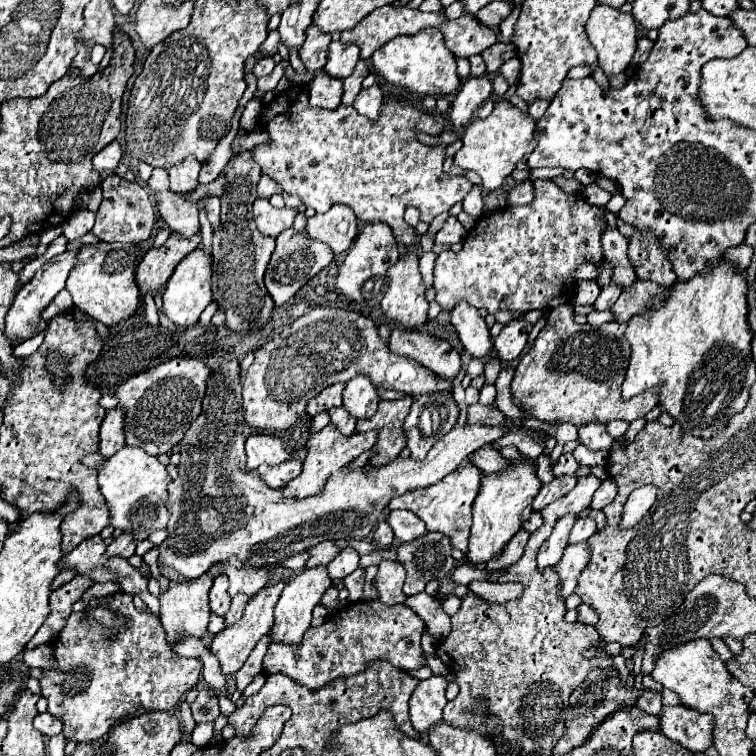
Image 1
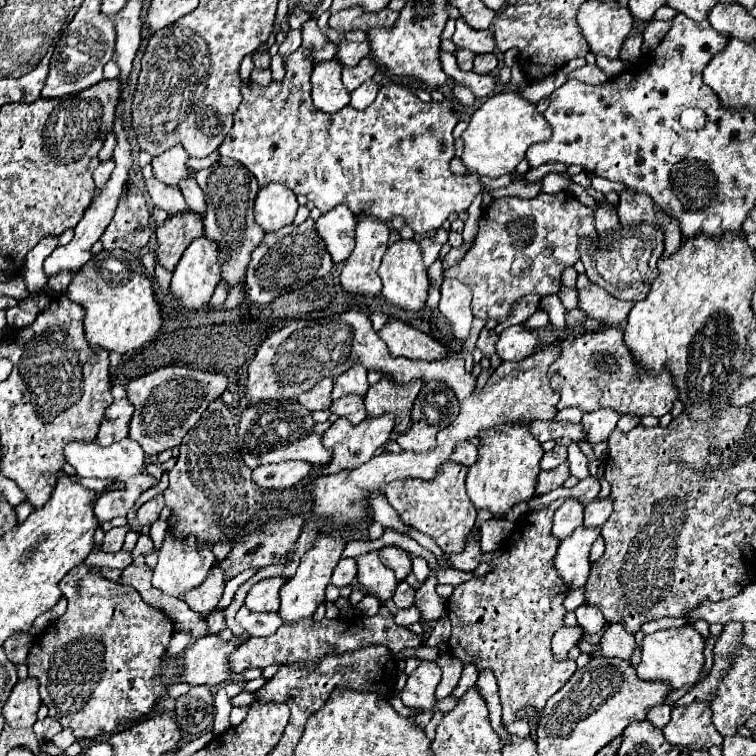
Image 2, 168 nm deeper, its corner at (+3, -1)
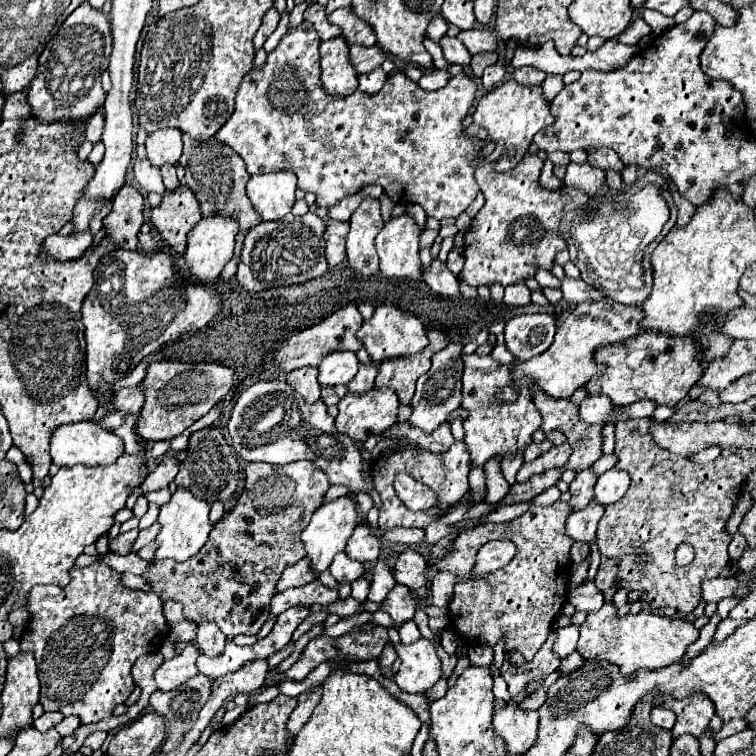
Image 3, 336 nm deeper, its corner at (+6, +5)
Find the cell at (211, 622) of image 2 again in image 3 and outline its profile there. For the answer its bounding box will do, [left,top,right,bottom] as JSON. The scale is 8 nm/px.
[196,620,226,656]

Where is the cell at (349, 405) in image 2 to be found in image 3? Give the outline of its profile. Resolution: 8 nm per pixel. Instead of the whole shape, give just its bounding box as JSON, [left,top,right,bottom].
[348,364,378,394]

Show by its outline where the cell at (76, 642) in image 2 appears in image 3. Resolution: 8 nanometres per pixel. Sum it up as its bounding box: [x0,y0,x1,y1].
[20,562,168,724]

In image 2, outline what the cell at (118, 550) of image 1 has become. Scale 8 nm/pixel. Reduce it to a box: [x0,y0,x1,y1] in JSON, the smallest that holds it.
[137,494,165,526]

